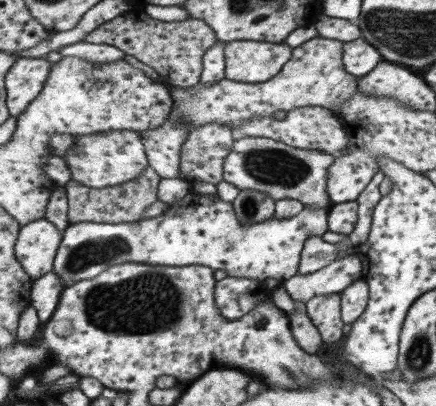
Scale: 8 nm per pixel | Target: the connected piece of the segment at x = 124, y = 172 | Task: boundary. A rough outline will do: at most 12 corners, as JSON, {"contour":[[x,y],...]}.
{"contour":[[136,131],[73,136],[73,180],[118,187],[150,166]]}

